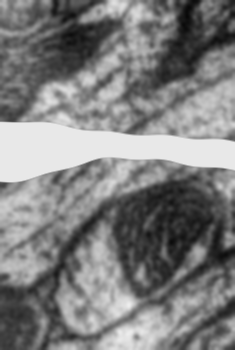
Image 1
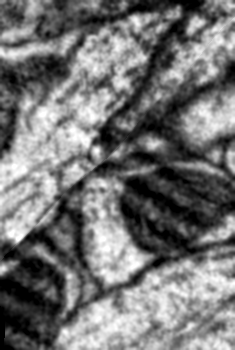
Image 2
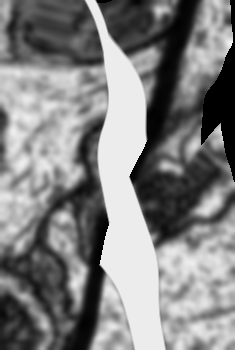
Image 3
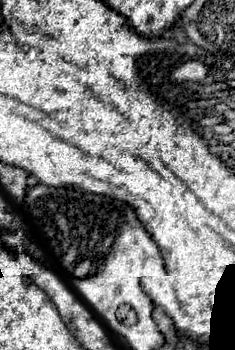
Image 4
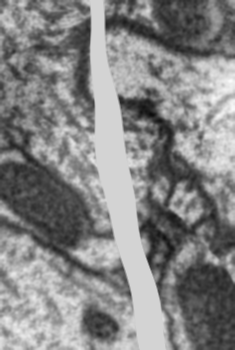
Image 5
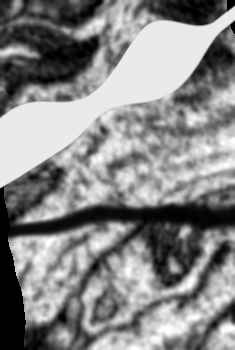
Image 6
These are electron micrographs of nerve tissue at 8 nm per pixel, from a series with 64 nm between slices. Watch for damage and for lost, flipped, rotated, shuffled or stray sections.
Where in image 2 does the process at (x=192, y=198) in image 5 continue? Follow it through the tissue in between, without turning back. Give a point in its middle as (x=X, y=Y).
(x=124, y=215)

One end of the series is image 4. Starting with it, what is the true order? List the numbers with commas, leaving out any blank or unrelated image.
4, 6, 1, 2, 3, 5

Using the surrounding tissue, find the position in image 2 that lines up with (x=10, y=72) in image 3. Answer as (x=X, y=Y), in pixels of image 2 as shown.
(x=23, y=56)

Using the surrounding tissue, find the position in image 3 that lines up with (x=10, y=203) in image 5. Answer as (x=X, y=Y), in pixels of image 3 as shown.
(x=201, y=190)

